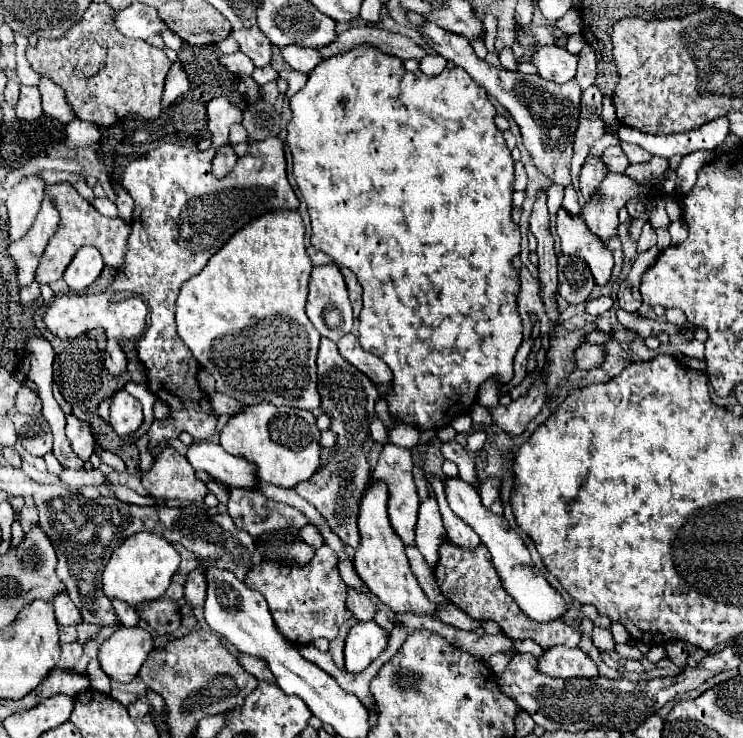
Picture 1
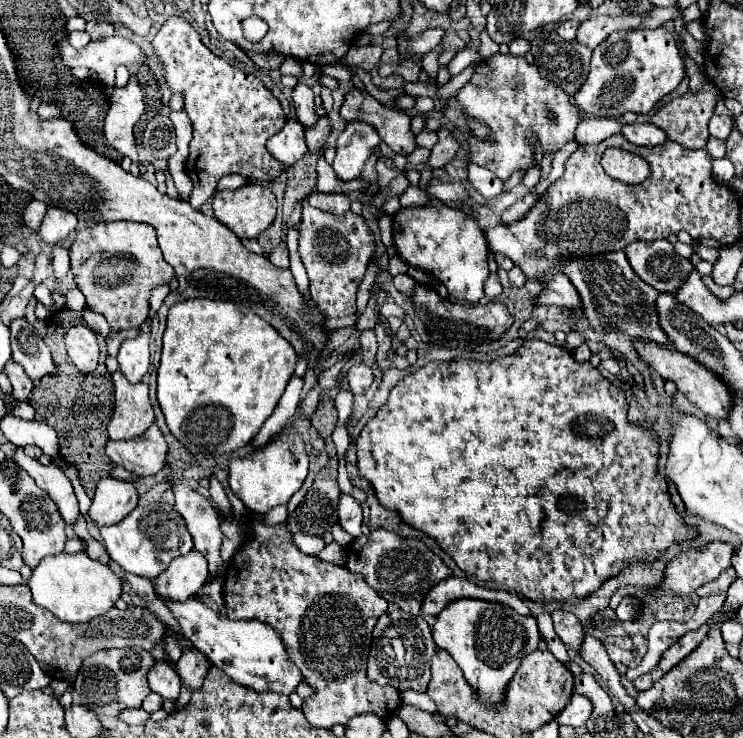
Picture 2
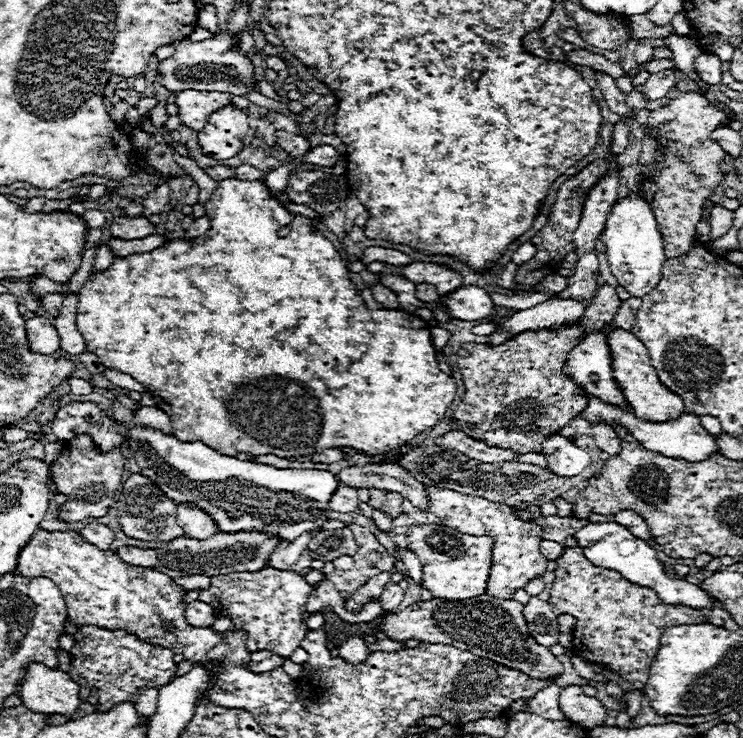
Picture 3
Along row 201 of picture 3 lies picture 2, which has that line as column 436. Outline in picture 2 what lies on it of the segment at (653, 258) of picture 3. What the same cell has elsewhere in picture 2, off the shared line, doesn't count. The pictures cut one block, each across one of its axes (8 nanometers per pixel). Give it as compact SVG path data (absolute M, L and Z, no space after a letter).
M462 598L450 602L436 618L432 636L438 648L444 648L466 674L468 684L476 686L488 706L502 702L502 692L516 672L520 660L534 652L540 642L534 616L520 616L510 606L486 600Z

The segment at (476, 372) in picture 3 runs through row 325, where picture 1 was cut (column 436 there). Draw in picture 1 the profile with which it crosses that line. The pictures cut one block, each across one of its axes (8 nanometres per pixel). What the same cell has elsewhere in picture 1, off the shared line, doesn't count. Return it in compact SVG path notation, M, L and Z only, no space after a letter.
M444 542L440 546L440 560L436 564L436 582L442 588L442 594L454 602L454 606L458 606L460 610L464 610L468 616L476 618L476 620L492 620L496 624L500 624L500 628L504 630L506 636L510 636L512 640L524 640L530 638L536 644L540 644L542 648L550 648L556 644L564 644L564 646L578 646L580 642L580 632L574 630L572 626L564 624L562 620L550 620L550 622L536 622L530 620L530 616L526 616L518 604L514 604L514 600L510 598L510 594L504 590L502 580L494 568L494 564L490 564L490 552L486 552L486 546L480 546L474 552L456 548L450 542Z

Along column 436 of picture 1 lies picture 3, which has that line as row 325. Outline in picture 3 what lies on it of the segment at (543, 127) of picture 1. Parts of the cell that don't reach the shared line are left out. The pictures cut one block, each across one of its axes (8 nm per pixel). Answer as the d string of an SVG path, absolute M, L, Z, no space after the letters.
M34 316L26 320L26 330L28 344L32 346L32 350L40 354L54 354L60 348L60 336L48 318Z

